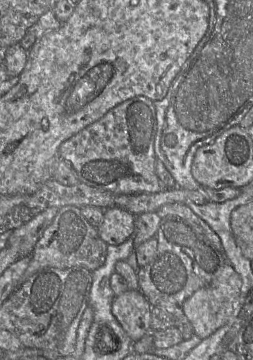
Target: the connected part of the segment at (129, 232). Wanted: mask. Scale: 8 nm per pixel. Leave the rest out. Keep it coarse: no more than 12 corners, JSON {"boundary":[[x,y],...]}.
{"boundary":[[117,206],[104,210],[97,231],[108,245],[134,237],[136,216]]}

